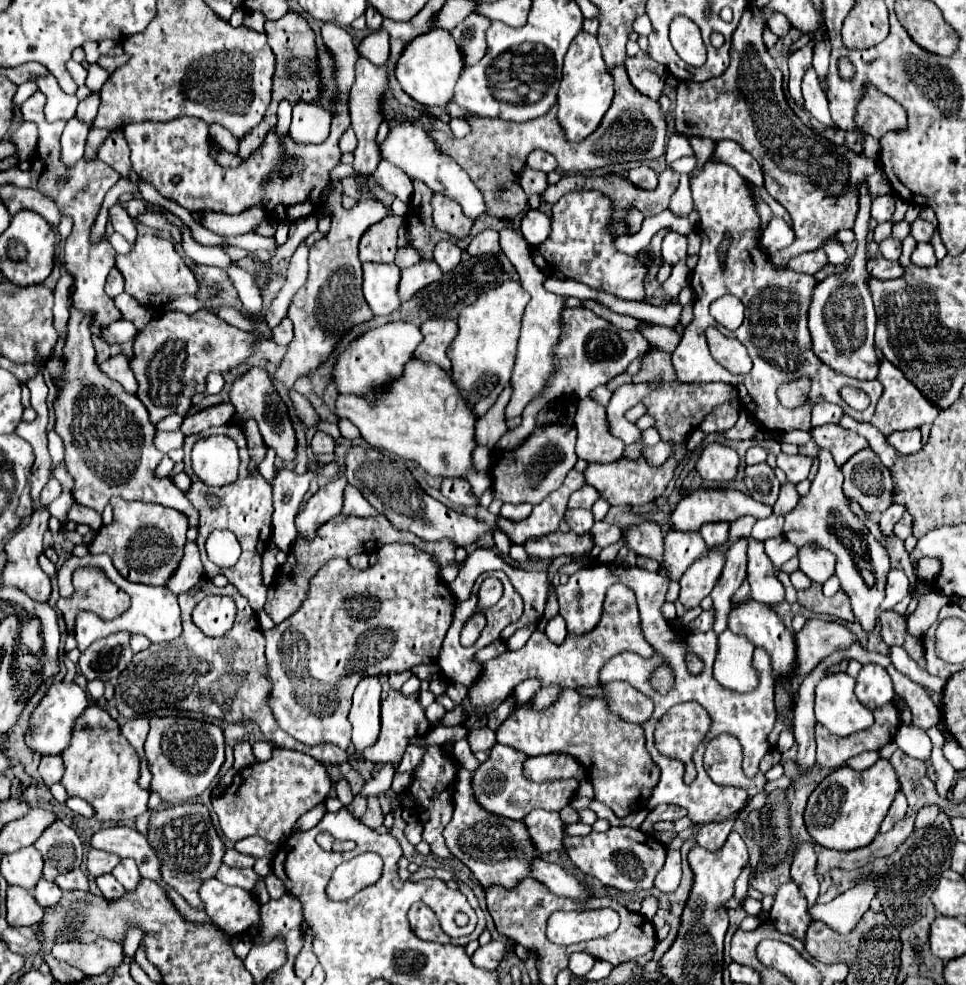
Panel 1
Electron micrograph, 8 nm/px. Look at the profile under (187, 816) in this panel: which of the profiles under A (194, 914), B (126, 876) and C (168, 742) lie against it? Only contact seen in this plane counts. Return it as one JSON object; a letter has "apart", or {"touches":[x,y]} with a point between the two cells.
{"A":{"touches":[182,896]},"B":"apart","C":{"touches":[177,803]}}

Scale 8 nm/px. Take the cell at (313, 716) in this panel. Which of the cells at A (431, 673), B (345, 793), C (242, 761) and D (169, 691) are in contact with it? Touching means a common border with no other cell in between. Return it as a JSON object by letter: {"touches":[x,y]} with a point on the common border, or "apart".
{"A":{"touches":[423,663]},"B":"apart","C":"apart","D":{"touches":[274,715]}}

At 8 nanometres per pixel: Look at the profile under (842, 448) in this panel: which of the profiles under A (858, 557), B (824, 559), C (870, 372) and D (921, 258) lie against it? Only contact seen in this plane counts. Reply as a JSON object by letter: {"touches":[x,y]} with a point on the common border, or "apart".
{"A":{"touches":[832,456]},"B":"apart","C":"apart","D":"apart"}

